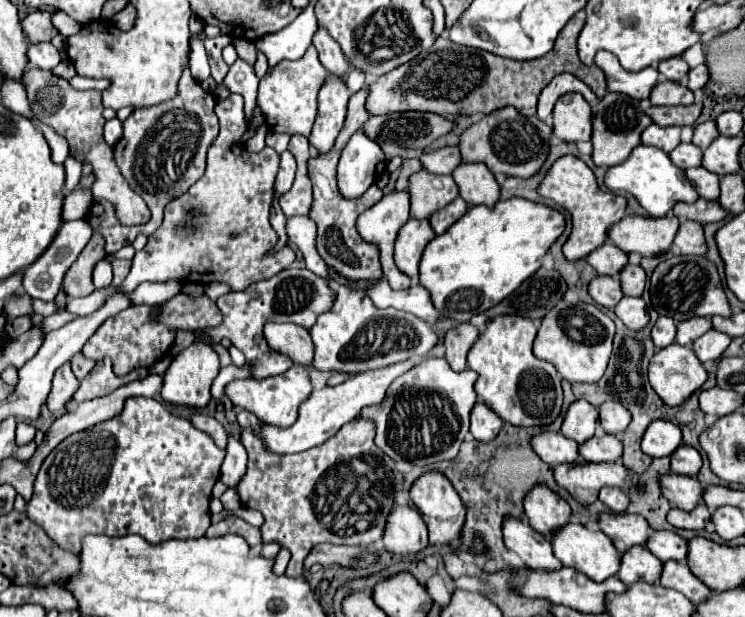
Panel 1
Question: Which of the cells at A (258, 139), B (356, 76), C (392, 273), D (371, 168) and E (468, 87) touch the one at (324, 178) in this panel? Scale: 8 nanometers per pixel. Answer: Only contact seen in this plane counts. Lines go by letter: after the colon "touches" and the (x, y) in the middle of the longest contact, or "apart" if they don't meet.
A: apart
B: touches (358, 90)
C: touches (369, 241)
D: touches (337, 168)
E: touches (366, 100)

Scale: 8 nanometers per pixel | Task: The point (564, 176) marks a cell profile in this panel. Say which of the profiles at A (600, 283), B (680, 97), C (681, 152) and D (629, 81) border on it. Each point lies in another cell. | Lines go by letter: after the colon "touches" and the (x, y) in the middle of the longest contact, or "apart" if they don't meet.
A: apart
B: apart
C: apart
D: apart

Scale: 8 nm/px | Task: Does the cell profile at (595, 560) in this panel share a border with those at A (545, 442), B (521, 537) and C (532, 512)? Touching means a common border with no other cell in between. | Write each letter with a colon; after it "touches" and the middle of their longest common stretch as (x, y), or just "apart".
A: apart
B: touches (553, 552)
C: touches (558, 527)

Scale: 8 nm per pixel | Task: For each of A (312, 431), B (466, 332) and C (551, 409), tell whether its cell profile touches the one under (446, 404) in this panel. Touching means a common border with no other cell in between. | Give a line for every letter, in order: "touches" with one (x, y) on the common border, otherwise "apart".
A: touches (386, 391)
B: touches (452, 368)
C: touches (475, 381)

